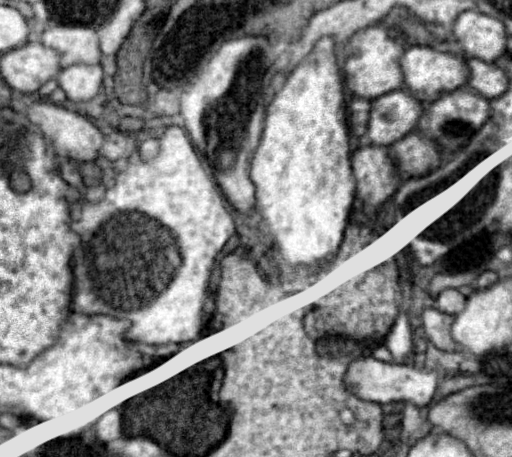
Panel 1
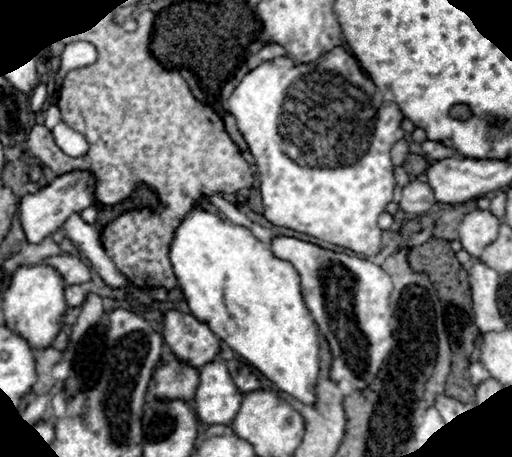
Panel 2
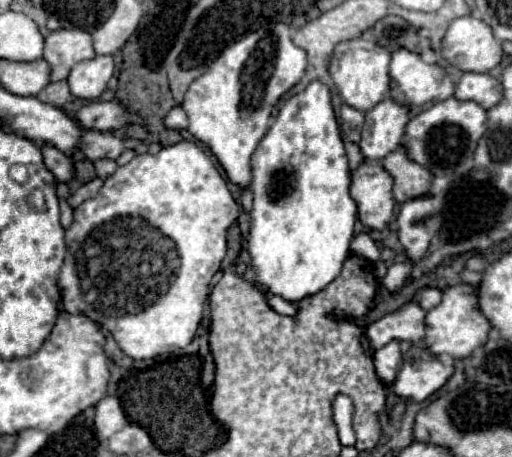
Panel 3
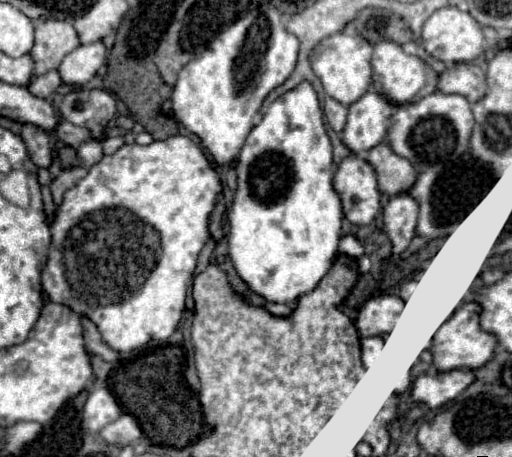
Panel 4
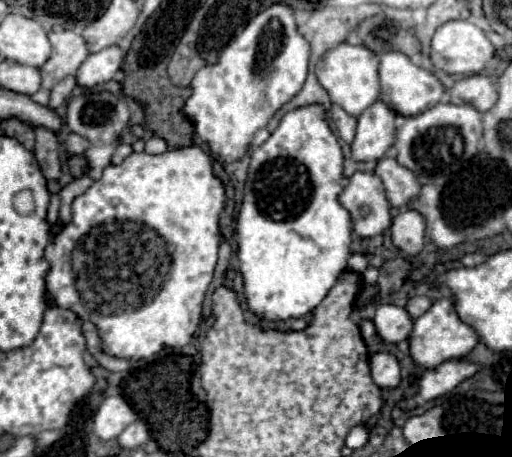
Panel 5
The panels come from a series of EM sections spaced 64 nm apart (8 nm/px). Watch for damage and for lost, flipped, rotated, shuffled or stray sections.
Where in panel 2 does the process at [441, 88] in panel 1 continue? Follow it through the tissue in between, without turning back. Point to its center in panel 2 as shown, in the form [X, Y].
[215, 456]

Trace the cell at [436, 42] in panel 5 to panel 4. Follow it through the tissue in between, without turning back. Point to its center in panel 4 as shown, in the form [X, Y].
[452, 36]

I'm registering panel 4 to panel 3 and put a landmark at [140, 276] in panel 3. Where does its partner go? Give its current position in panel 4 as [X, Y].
[126, 265]

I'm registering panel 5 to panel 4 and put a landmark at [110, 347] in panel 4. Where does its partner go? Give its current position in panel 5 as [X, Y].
[121, 356]

